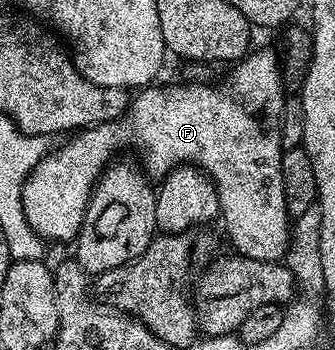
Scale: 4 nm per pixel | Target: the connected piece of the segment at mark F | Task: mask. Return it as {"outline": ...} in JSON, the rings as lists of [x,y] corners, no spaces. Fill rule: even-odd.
{"outline":[[[263,48],[260,52],[256,50],[248,51],[242,60],[234,65],[235,68],[228,74],[227,80],[219,84],[219,88],[214,88],[211,84],[199,84],[196,88],[155,88],[149,86],[142,89],[130,101],[129,109],[123,117],[117,121],[102,121],[90,128],[76,133],[71,139],[75,148],[99,148],[99,152],[91,152],[91,156],[103,156],[107,152],[107,157],[111,160],[119,153],[118,151],[133,138],[134,146],[143,153],[145,158],[144,171],[153,178],[162,178],[176,166],[194,166],[200,172],[207,173],[211,178],[212,184],[215,185],[219,195],[219,211],[221,213],[221,224],[227,227],[227,236],[231,239],[231,244],[236,253],[240,256],[248,256],[254,260],[274,260],[282,261],[286,257],[289,247],[289,217],[287,214],[287,195],[283,189],[283,175],[281,174],[281,162],[283,161],[284,149],[279,147],[279,120],[283,116],[283,105],[285,103],[285,85],[283,82],[283,73],[281,71],[281,60],[278,55],[274,56],[269,49]]]}

